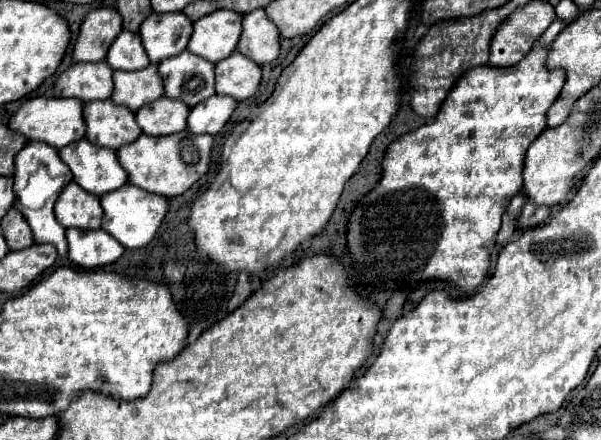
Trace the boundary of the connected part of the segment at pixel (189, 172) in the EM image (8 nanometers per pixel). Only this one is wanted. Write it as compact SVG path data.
M189 131L165 137L141 135L137 141L119 147L117 159L125 169L131 185L169 199L185 193L203 173L207 173L211 145L213 145L211 135L189 135Z

